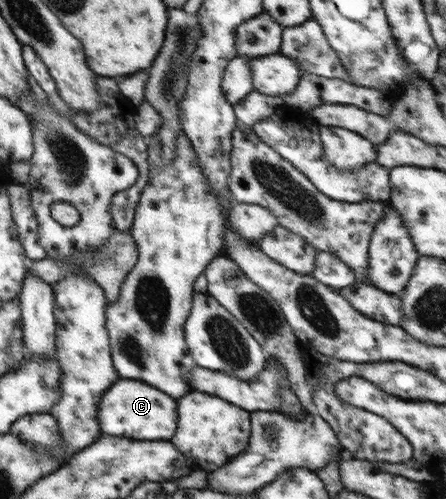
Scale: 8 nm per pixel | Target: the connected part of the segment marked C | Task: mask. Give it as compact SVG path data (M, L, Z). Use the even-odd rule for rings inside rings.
M120 379L120 384L104 396L104 434L128 436L136 440L170 440L178 426L176 400L140 380Z

